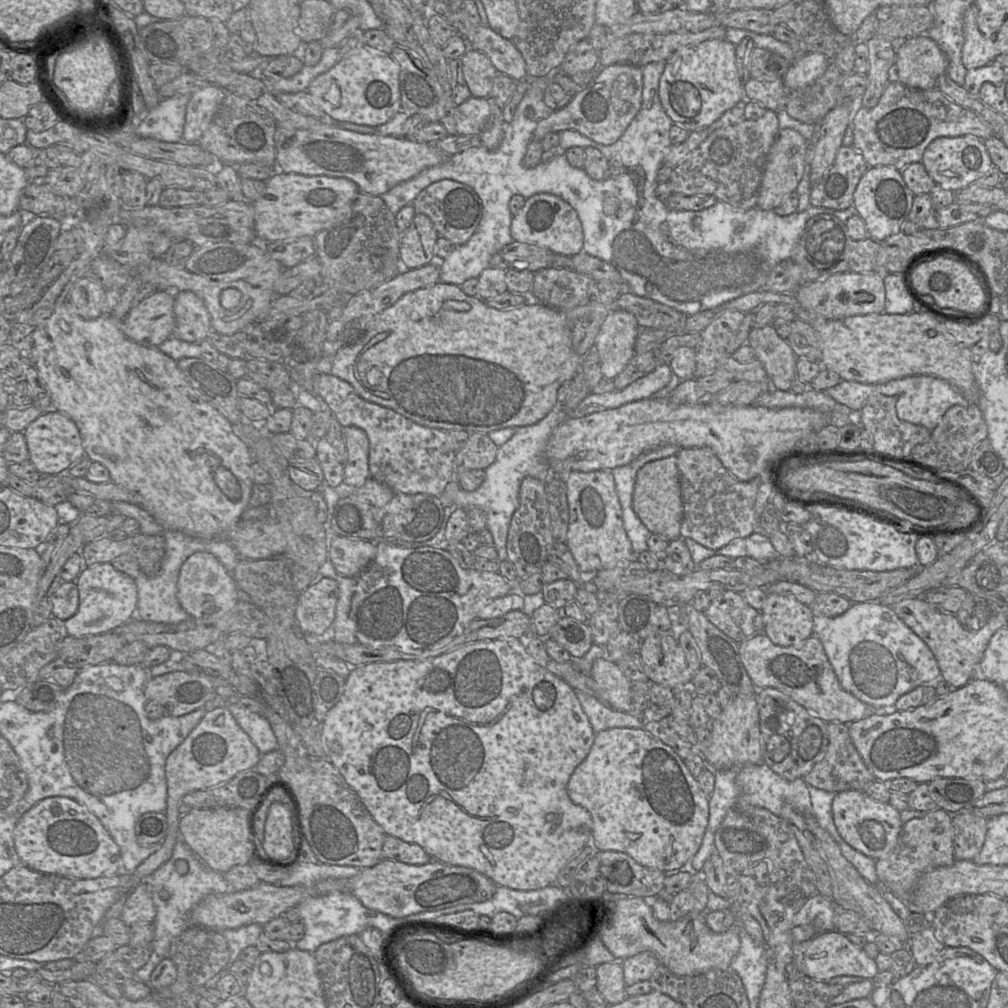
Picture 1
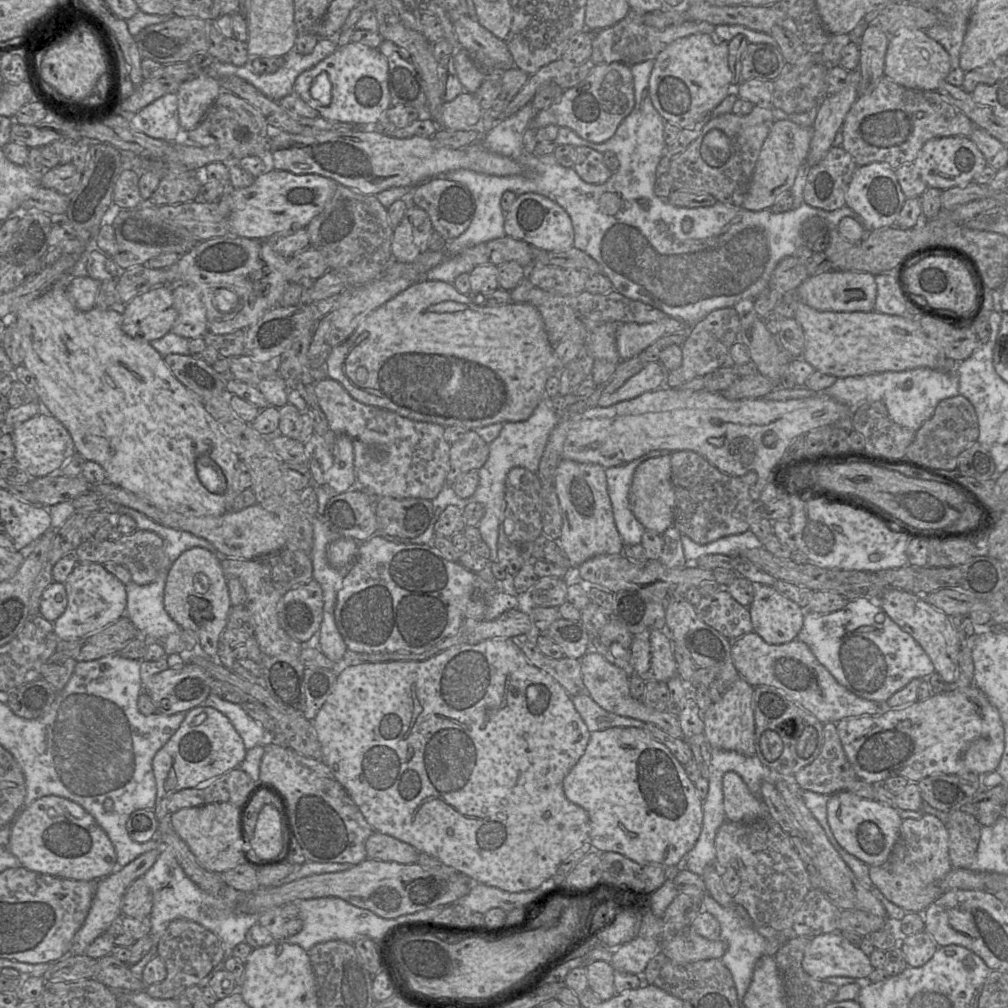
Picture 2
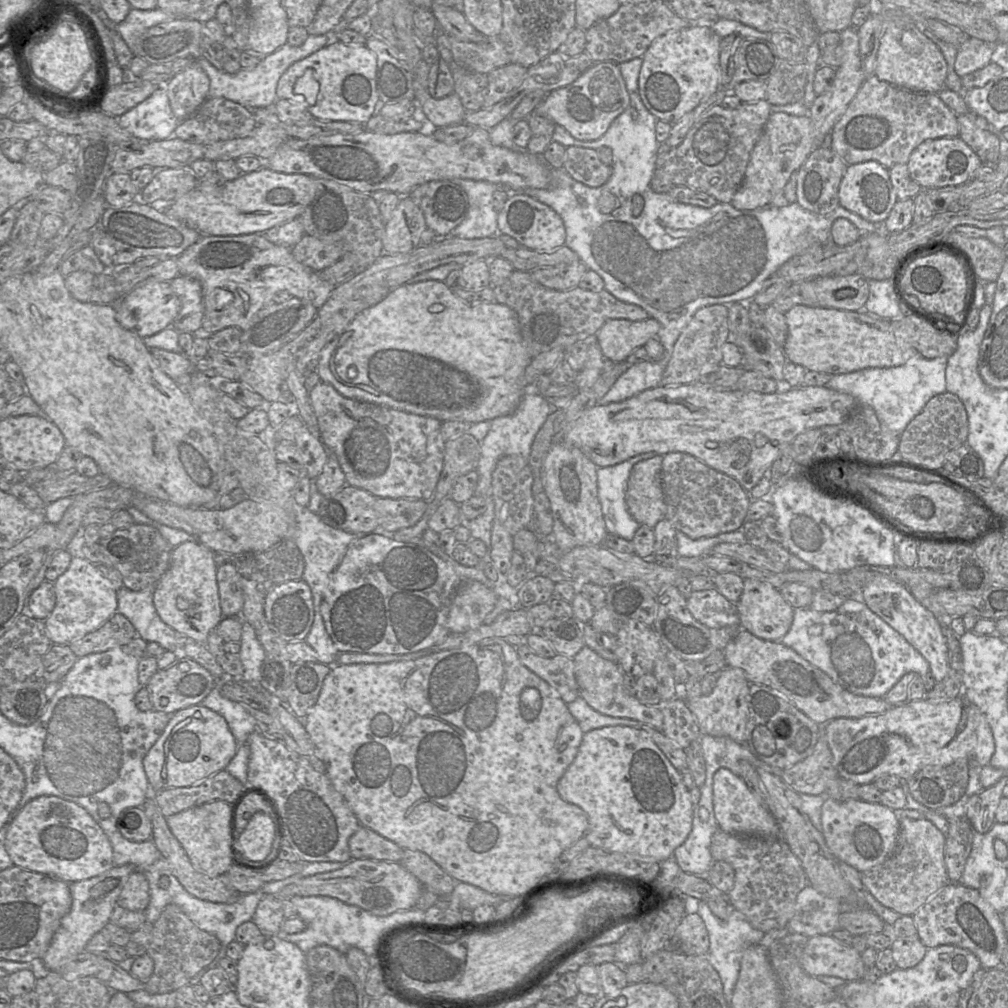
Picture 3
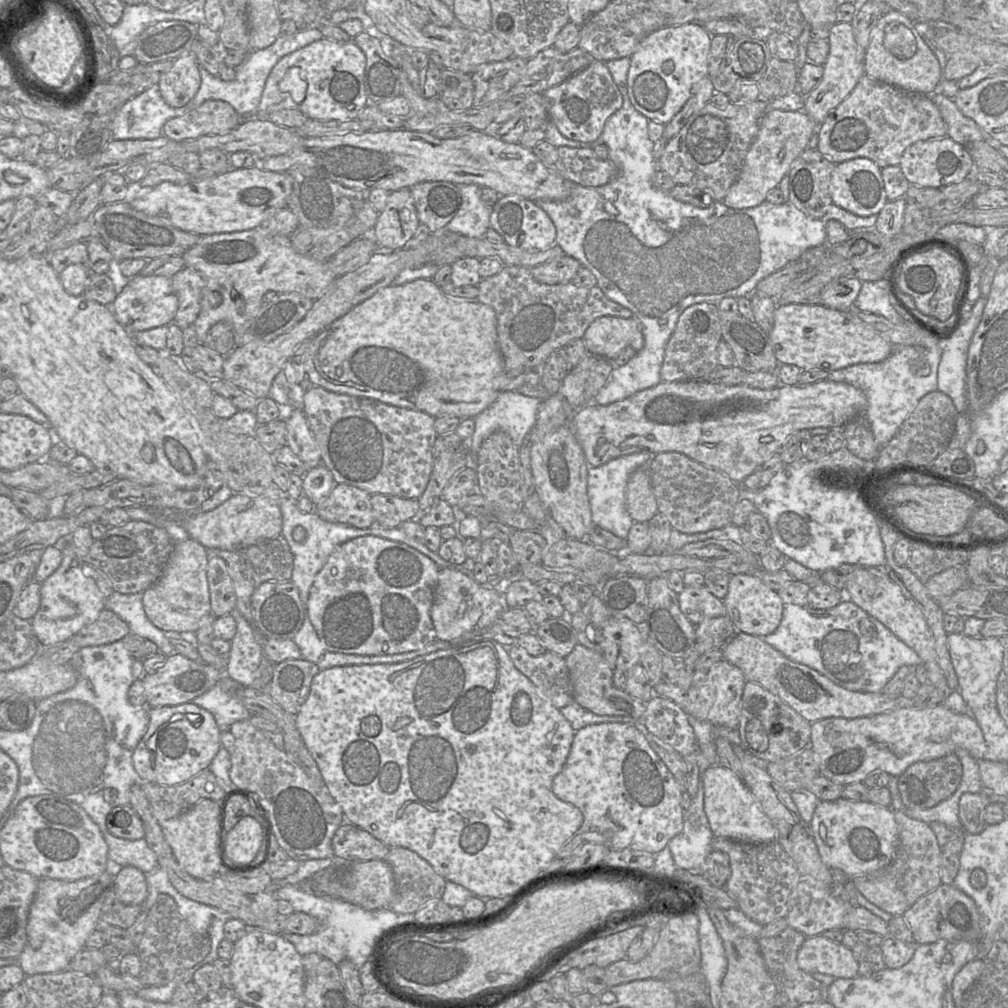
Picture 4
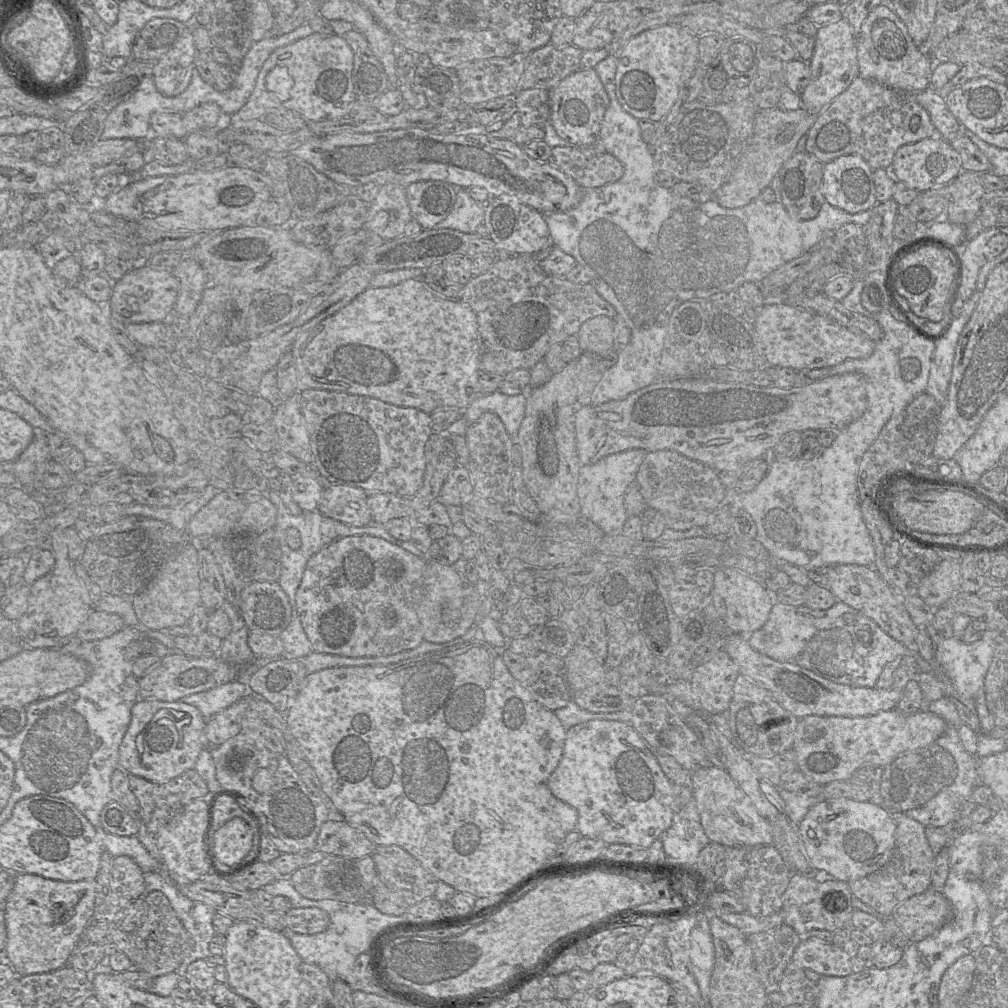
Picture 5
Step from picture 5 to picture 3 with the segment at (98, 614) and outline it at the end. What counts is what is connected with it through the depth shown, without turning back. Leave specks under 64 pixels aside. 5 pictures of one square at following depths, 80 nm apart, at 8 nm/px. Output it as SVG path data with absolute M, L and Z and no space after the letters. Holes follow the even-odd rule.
M115 613L99 629L74 640L69 647L77 658L81 658L122 647L134 637L137 637L137 632L131 622L122 614Z

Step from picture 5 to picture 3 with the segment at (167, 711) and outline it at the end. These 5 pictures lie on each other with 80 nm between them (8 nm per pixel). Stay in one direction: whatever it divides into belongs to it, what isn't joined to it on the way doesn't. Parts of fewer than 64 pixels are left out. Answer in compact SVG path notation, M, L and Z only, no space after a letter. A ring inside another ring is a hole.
M194 705L170 715L168 725L144 757L143 767L153 792L189 787L225 770L238 748L223 716L202 705Z

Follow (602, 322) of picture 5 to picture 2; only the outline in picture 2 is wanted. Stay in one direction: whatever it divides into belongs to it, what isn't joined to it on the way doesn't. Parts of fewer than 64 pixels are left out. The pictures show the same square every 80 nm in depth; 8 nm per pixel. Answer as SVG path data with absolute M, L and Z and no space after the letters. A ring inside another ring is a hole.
M667 317L647 324L621 323L616 330L617 351L621 360L628 360L643 352L662 337L687 332L692 325Z

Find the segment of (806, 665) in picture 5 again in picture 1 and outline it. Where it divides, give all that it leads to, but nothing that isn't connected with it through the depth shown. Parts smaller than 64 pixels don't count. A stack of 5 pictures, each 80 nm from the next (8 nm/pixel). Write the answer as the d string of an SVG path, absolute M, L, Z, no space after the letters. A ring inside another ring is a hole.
M862 602L852 603L850 608L843 614L836 617L815 617L813 625L813 635L817 637L824 647L825 653L831 663L841 686L849 693L857 697L862 702L869 704L875 708L890 708L893 707L900 696L913 690L918 686L933 685L934 682L941 677L941 670L938 662L928 647L928 645L911 629L909 628L893 611L890 606L880 605L877 602Z

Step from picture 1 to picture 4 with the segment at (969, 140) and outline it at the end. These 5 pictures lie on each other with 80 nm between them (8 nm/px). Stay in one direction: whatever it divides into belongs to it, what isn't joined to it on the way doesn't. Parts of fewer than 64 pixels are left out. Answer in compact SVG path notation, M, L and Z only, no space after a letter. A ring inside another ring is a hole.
M948 136L915 142L905 149L898 166L911 185L921 188L942 188L962 182L975 167L967 149Z

